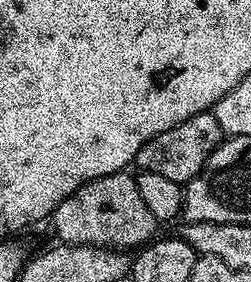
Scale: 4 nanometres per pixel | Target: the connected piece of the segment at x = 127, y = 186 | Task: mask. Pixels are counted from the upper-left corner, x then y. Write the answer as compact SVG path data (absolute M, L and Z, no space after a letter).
M124 170L88 180L59 203L53 213L58 239L65 244L97 244L116 250L135 250L148 243L156 235L157 221L137 191L135 176L129 173Z

